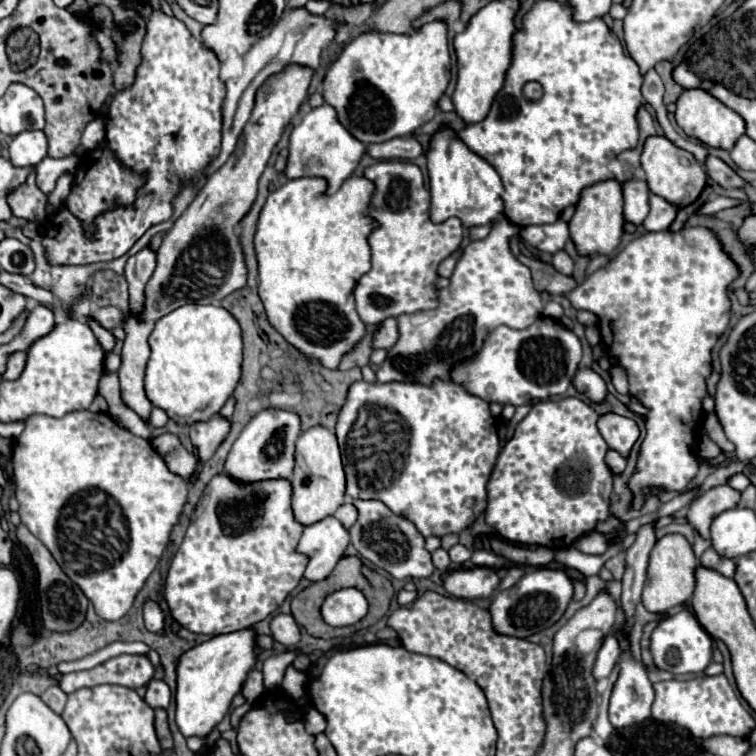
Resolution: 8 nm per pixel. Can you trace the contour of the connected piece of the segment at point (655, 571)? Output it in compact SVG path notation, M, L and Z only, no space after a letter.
M665 534L661 540L657 540L655 548L651 550L647 580L643 588L643 606L649 612L659 614L689 600L695 590L695 568L697 558L693 554L691 544L681 534Z

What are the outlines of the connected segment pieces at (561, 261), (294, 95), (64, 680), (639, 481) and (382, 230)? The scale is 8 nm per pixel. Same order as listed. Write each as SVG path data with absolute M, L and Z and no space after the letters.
M557 252L557 254L553 254L553 268L557 268L557 272L561 272L561 274L565 274L565 276L571 276L571 272L573 272L573 262L571 262L571 258L567 256L567 252Z
M287 64L279 74L269 76L261 84L255 94L255 108L237 140L233 154L217 172L207 178L205 186L199 190L187 210L163 236L161 248L157 252L157 268L145 288L147 302L143 316L141 320L129 316L123 324L127 338L123 344L123 364L119 370L121 400L145 422L149 422L149 414L153 408L143 388L145 364L149 360L147 338L153 330L153 324L183 304L217 304L227 294L247 284L245 254L241 250L237 226L253 206L257 196L257 182L271 158L273 148L281 140L285 126L297 116L299 106L307 96L313 74L315 70L309 66Z
M117 656L91 670L61 674L59 688L67 694L99 684L121 684L127 688L147 686L155 676L155 666L147 656Z
M687 226L679 232L647 232L641 238L631 240L607 266L599 268L573 292L565 294L573 308L589 310L599 320L597 326L607 346L607 354L599 360L599 366L609 372L615 360L627 374L629 394L647 408L647 434L639 448L635 474L629 478L633 510L641 510L653 488L685 490L685 486L699 472L701 464L695 456L695 446L699 442L699 426L703 422L701 402L705 396L709 396L705 380L713 372L711 350L729 326L731 300L727 290L729 284L739 276L739 266L723 252L723 246L713 230L703 226Z
M381 160L365 170L365 176L375 182L375 196L371 200L371 216L379 222L379 228L375 228L369 236L371 246L371 270L357 282L355 288L355 302L357 312L365 324L379 324L385 318L401 316L401 314L413 314L419 310L429 310L437 306L437 290L435 280L437 266L441 260L451 256L461 240L463 240L463 226L457 218L449 218L443 224L433 224L429 218L429 190L425 190L423 174L417 164L407 160Z

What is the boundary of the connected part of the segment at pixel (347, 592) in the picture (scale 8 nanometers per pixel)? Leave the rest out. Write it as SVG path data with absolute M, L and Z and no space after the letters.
M343 588L325 598L321 614L329 626L349 626L365 618L367 600L357 588Z

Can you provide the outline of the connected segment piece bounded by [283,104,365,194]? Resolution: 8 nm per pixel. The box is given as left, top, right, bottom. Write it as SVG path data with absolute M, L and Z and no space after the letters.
M323 104L307 112L301 122L297 122L291 130L289 138L289 160L285 168L287 178L303 178L303 176L321 176L329 182L329 194L337 192L341 184L355 172L361 158L365 154L365 144L361 144L339 120L333 106Z

